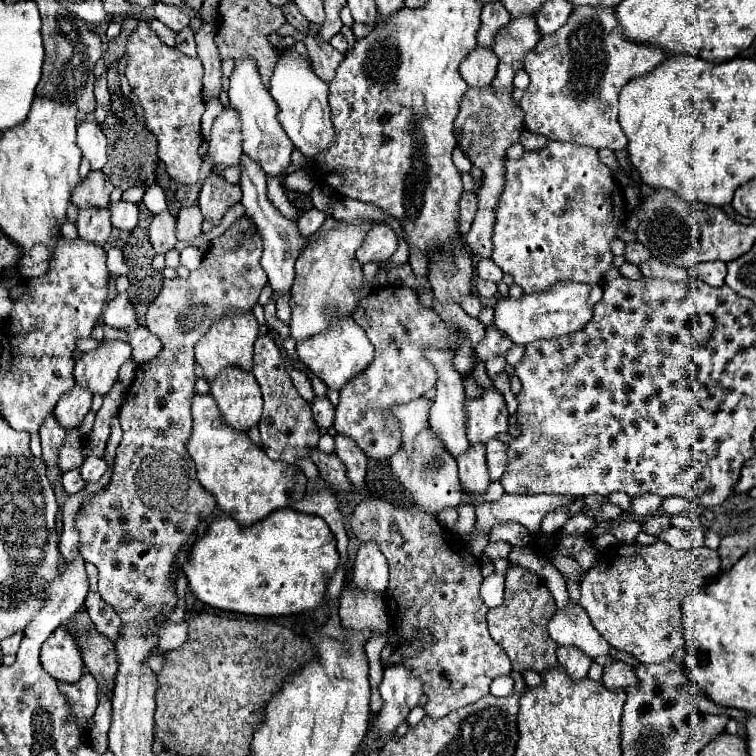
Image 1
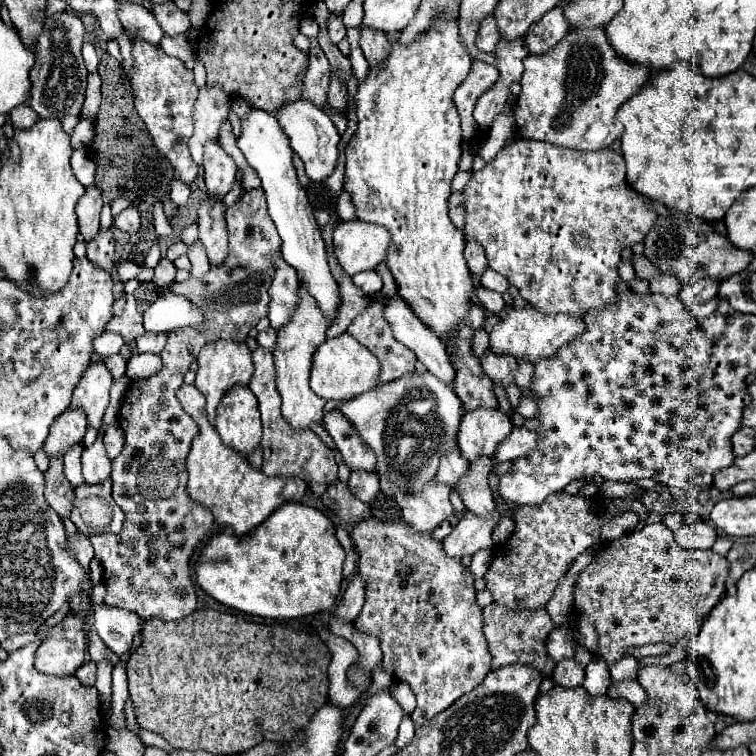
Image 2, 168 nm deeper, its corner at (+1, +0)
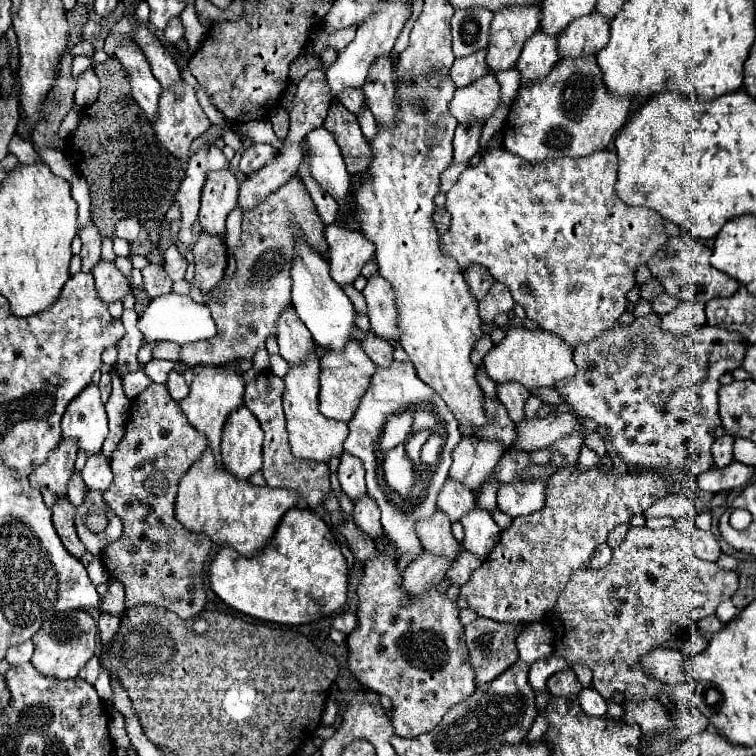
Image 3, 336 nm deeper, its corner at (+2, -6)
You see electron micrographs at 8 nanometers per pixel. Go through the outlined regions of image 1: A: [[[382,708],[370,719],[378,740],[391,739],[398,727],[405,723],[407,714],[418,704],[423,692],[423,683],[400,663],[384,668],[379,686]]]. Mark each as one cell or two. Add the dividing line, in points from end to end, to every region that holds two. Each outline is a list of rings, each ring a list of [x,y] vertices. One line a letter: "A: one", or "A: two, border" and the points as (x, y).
A: one

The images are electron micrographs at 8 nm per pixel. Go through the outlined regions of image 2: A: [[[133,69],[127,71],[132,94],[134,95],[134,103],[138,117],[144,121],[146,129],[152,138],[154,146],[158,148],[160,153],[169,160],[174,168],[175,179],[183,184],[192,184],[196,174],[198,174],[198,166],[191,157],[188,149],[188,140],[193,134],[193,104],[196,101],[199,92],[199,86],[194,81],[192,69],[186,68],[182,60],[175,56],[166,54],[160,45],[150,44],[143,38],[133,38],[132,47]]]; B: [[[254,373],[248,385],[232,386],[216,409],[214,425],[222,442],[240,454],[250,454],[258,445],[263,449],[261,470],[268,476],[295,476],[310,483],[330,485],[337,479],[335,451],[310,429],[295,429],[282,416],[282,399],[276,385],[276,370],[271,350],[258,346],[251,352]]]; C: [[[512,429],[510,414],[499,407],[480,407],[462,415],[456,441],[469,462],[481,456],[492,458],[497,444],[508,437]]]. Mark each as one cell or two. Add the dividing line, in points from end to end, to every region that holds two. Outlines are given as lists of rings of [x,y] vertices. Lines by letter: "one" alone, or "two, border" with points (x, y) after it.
A: one
B: two, border (247, 385), (257, 400), (259, 409), (262, 430), (260, 444)
C: one

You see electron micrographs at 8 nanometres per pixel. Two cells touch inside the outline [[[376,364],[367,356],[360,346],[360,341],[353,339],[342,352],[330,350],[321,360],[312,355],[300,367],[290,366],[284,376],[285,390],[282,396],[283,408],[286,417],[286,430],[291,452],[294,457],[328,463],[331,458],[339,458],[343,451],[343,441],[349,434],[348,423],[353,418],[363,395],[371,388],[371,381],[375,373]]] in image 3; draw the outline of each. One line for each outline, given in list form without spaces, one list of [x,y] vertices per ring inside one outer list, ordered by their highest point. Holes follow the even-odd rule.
[[[353,339],[342,352],[330,350],[320,360],[319,411],[326,418],[349,423],[353,418],[363,395],[371,388],[376,364],[360,346],[360,341]]]
[[[312,355],[300,367],[290,366],[284,376],[285,390],[282,396],[286,417],[286,430],[291,452],[294,457],[328,463],[331,458],[339,458],[343,451],[343,441],[349,434],[348,423],[326,418],[319,411],[320,359]]]

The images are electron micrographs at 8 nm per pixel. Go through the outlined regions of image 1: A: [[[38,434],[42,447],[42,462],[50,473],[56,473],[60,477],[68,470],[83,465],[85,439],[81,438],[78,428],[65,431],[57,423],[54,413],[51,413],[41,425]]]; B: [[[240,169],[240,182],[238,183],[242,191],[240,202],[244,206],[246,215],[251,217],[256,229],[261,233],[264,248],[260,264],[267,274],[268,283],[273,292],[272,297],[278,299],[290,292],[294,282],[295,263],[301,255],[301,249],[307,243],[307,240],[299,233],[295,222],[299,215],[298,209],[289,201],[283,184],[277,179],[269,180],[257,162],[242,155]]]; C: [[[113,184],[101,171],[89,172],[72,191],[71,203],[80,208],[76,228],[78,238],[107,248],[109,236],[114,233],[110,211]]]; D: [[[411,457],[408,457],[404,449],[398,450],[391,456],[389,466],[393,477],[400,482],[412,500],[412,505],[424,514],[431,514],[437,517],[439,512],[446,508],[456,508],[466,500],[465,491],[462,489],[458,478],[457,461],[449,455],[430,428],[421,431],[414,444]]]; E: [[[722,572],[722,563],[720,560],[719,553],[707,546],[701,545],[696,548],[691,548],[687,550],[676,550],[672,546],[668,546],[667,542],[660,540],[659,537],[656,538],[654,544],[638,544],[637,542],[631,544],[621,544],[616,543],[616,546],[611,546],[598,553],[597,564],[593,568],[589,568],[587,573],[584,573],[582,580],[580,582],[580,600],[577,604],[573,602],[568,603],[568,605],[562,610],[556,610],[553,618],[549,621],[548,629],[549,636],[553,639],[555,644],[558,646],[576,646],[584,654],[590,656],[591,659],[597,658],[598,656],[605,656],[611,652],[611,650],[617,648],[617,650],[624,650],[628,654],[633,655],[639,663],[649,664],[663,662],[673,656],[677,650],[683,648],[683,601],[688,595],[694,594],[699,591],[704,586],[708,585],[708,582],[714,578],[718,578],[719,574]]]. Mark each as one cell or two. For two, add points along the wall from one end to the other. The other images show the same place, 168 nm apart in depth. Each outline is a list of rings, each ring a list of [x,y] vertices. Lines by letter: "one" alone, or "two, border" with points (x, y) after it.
A: two, border (66, 431), (57, 454), (58, 468), (56, 472)
B: two, border (268, 179), (266, 182), (266, 197), (286, 217), (294, 222)
C: two, border (80, 209), (85, 206), (107, 209)
D: one
E: two, border (579, 603), (588, 615), (592, 626), (614, 648)

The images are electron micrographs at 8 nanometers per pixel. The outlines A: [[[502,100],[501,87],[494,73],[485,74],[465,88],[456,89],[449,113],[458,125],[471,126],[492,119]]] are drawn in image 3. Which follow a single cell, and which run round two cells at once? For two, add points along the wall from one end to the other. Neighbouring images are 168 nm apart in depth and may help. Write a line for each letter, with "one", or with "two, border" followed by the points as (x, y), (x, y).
A: one

